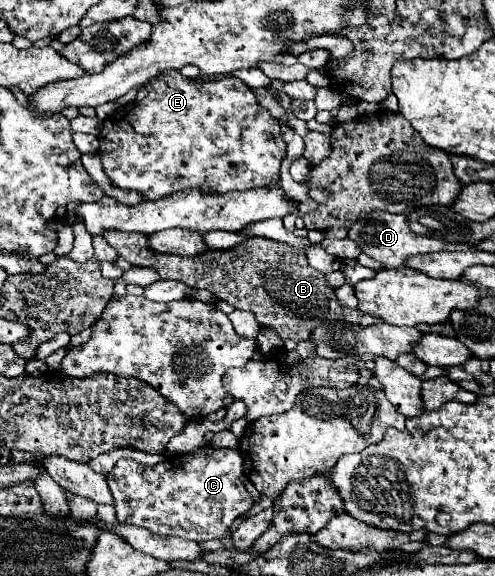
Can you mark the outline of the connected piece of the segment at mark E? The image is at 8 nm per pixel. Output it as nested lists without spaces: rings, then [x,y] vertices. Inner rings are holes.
[[[169,71],[149,81],[145,89],[149,95],[143,101],[117,109],[103,121],[99,133],[101,165],[115,187],[133,189],[145,199],[161,199],[185,189],[201,189],[207,193],[257,189],[279,179],[279,165],[287,149],[281,139],[281,127],[271,113],[257,103],[243,81],[225,77],[221,81],[193,83],[179,71]]]

